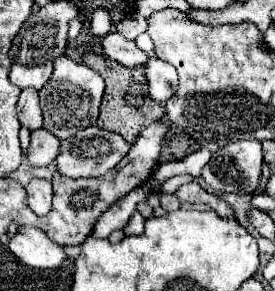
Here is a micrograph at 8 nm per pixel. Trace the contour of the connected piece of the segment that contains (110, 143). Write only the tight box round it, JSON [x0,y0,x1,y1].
[56,125,132,177]

